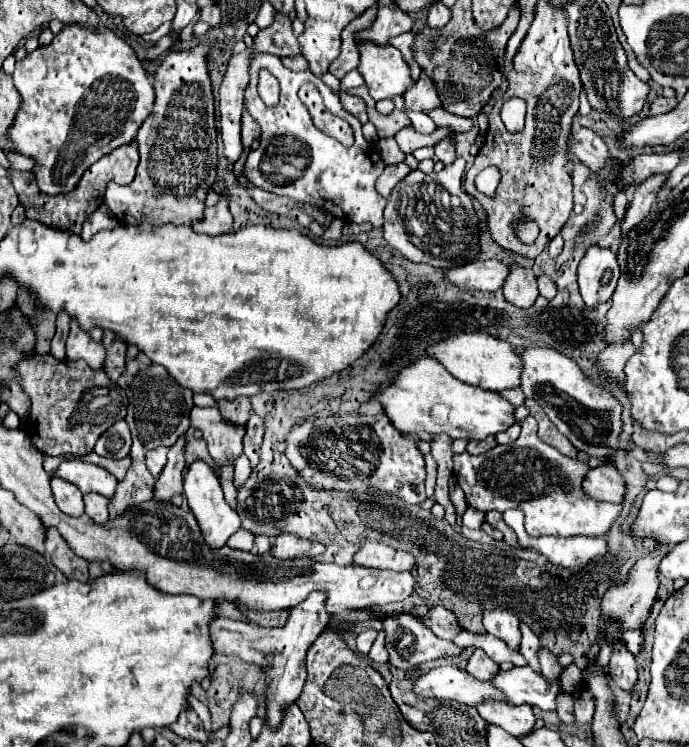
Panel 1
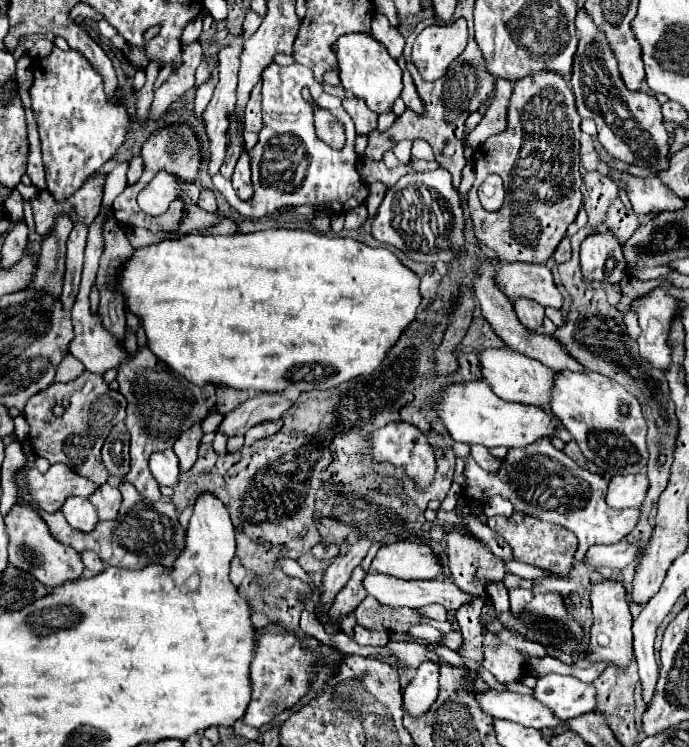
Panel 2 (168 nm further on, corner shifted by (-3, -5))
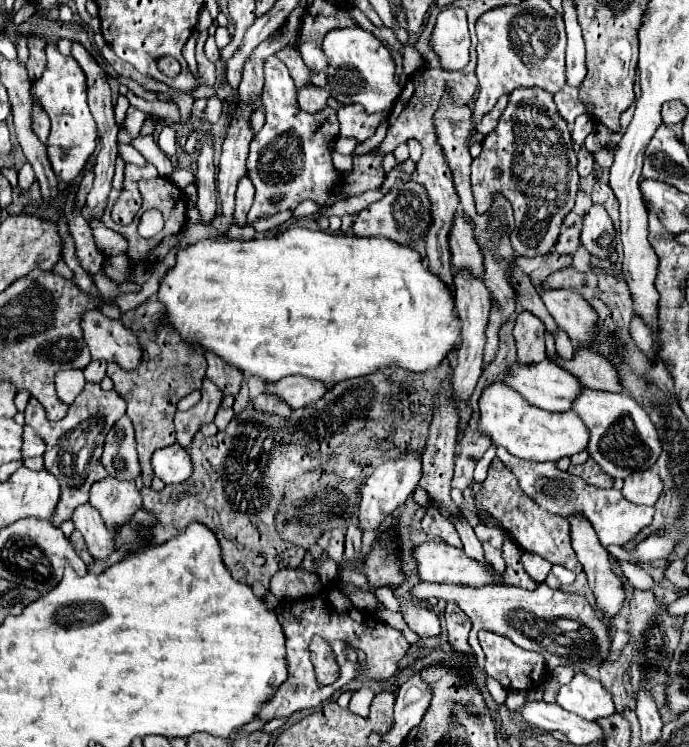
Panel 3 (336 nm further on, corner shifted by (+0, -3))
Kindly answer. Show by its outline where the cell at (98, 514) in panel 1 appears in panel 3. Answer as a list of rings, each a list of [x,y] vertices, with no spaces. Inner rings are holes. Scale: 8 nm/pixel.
[[[108,475],[104,481],[92,485],[90,503],[100,511],[106,527],[114,529],[134,515],[134,511],[142,505],[142,499],[134,483],[118,481]]]

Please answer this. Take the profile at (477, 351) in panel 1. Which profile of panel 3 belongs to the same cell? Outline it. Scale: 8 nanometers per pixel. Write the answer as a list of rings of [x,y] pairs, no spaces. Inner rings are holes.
[[[548,359],[540,361],[540,365],[518,365],[516,361],[514,365],[508,367],[508,377],[504,377],[504,383],[510,389],[516,389],[516,393],[520,393],[528,403],[554,413],[570,411],[570,403],[574,401],[578,389],[582,387],[576,377],[572,377],[568,371],[564,371],[562,367],[558,367]]]

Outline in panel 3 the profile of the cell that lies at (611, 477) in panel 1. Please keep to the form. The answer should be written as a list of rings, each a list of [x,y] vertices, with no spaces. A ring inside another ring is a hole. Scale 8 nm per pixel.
[[[646,469],[640,473],[632,473],[624,479],[622,495],[638,505],[654,505],[662,493],[662,481],[656,469]]]

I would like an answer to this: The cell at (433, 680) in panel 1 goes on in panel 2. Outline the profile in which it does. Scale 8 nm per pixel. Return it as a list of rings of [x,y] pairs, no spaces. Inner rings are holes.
[[[489,691],[489,693],[479,693],[479,703],[483,711],[493,715],[495,719],[509,719],[515,723],[521,723],[525,727],[533,727],[541,731],[543,727],[547,729],[557,729],[557,727],[567,727],[565,721],[561,721],[549,707],[545,707],[541,701],[537,701],[533,695],[521,695],[521,693],[511,693],[511,691]]]

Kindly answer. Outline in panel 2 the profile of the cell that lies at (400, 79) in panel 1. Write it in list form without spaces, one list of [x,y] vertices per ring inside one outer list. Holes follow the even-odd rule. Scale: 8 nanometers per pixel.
[[[349,33],[333,43],[333,51],[339,61],[339,77],[341,77],[343,89],[363,99],[367,107],[377,115],[389,113],[403,85],[401,85],[401,67],[387,53],[387,49],[369,33]]]

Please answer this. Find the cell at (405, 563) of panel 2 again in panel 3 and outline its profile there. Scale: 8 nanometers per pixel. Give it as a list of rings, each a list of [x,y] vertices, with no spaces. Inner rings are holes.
[[[426,541],[414,547],[416,573],[424,581],[454,585],[488,585],[500,583],[500,575],[488,573],[478,561],[464,555],[462,549],[444,541]]]

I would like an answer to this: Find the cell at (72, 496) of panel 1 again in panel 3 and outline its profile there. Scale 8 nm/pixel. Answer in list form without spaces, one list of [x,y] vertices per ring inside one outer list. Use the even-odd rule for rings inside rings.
[[[90,503],[80,505],[80,509],[72,513],[72,523],[76,531],[82,533],[86,547],[94,559],[106,559],[110,553],[116,551],[114,533],[108,531],[100,513]]]

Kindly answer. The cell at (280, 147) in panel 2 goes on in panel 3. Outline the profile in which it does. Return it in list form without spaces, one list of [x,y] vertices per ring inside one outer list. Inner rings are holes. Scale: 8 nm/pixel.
[[[268,57],[264,63],[262,105],[266,111],[266,123],[254,135],[248,153],[248,177],[256,187],[248,225],[260,215],[294,209],[304,199],[324,205],[326,199],[342,187],[342,173],[332,163],[334,143],[340,137],[336,111],[324,107],[320,113],[304,113],[296,101],[294,79],[278,57]],[[276,197],[280,197],[280,201],[274,201]]]

